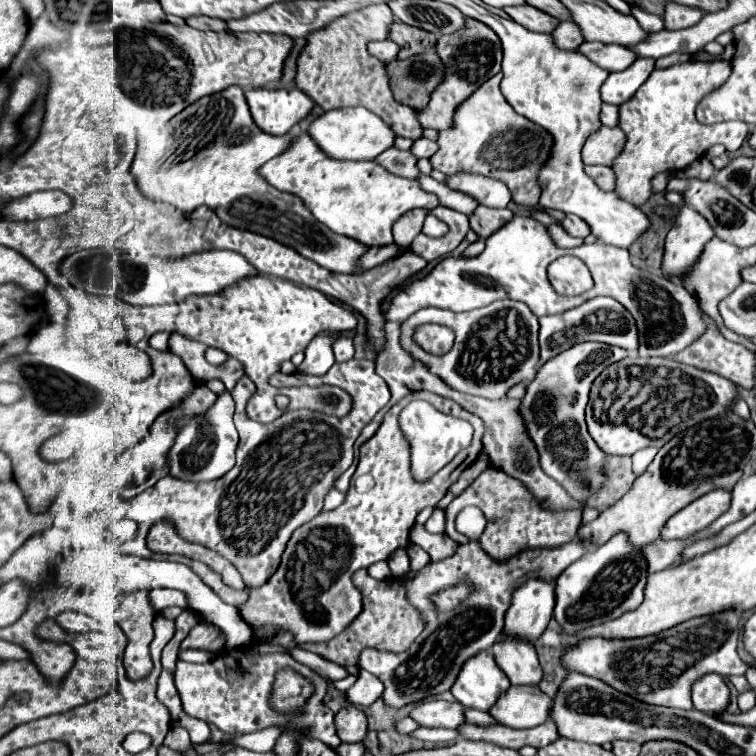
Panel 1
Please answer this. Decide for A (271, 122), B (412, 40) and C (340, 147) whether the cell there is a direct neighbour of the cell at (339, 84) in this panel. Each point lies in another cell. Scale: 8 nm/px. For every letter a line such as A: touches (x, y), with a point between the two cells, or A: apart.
A: touches (305, 93)
B: touches (388, 28)
C: touches (370, 111)

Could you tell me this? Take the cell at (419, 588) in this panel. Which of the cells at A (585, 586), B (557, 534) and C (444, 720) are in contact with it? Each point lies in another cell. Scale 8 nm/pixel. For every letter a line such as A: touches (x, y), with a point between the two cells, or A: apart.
A: touches (575, 561)
B: touches (484, 530)
C: touches (424, 698)

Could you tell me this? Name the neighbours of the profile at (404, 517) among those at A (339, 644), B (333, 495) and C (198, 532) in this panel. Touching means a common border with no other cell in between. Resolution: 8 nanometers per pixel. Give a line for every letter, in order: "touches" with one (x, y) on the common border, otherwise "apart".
A: touches (353, 619)
B: touches (335, 507)
C: touches (280, 560)

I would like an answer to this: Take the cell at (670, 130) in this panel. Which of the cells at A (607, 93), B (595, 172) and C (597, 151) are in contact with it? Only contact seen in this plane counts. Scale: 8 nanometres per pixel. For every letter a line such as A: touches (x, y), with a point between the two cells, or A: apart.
A: touches (638, 88)
B: touches (613, 178)
C: touches (622, 146)

